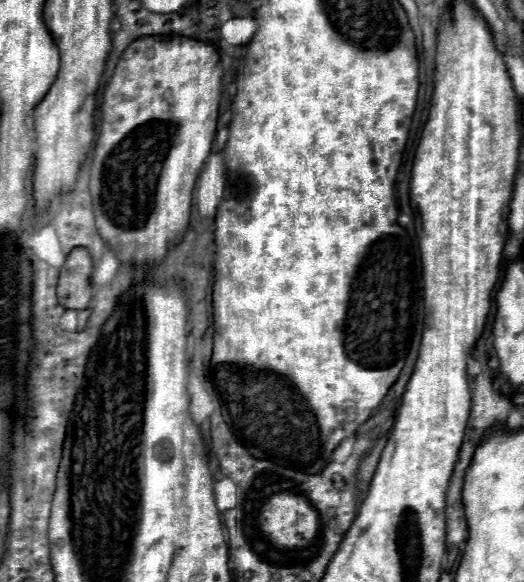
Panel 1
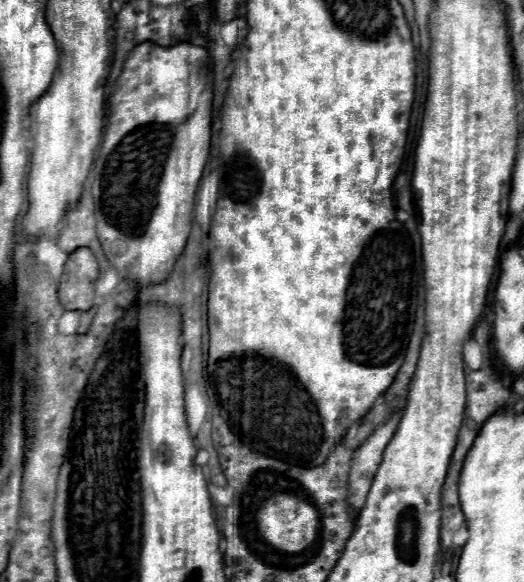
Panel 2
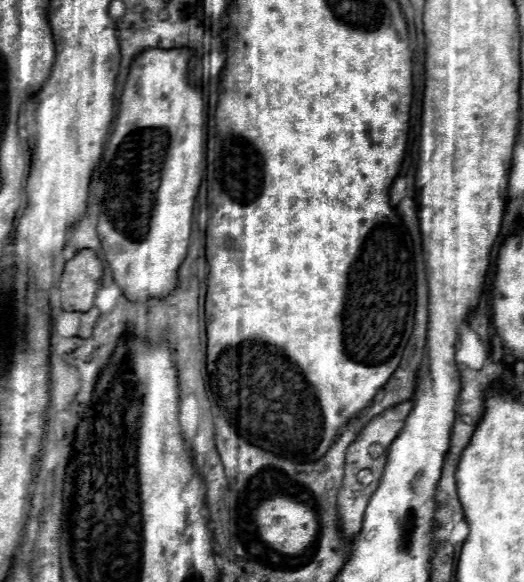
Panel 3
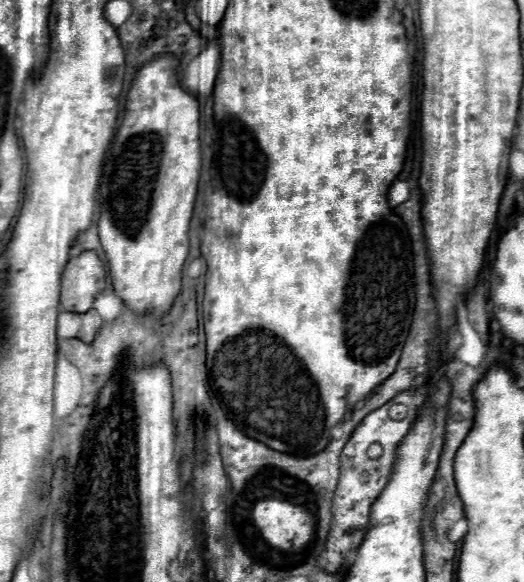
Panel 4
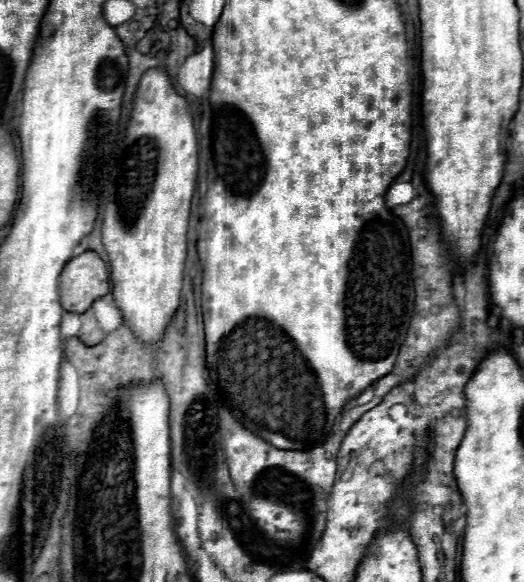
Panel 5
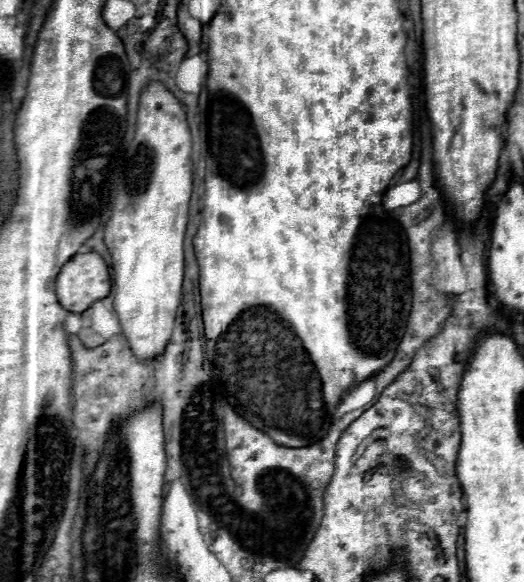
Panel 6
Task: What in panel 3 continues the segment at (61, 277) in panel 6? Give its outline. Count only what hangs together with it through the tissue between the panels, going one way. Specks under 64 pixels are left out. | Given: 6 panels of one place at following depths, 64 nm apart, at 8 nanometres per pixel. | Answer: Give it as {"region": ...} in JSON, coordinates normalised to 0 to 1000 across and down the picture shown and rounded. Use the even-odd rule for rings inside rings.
{"region":[[[168,426],[153,430],[122,457],[115,478],[115,522],[130,536],[168,536],[195,488],[195,454]]]}

